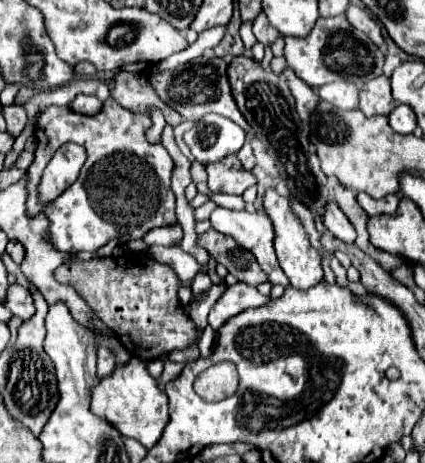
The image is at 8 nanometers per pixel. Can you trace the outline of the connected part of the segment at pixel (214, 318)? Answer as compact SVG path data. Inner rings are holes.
M236 283L232 287L228 287L224 291L224 295L216 301L216 305L210 309L208 315L208 325L212 329L218 329L224 319L230 319L232 315L250 309L250 307L262 307L268 303L268 297L260 295L256 287L244 285L244 283Z

